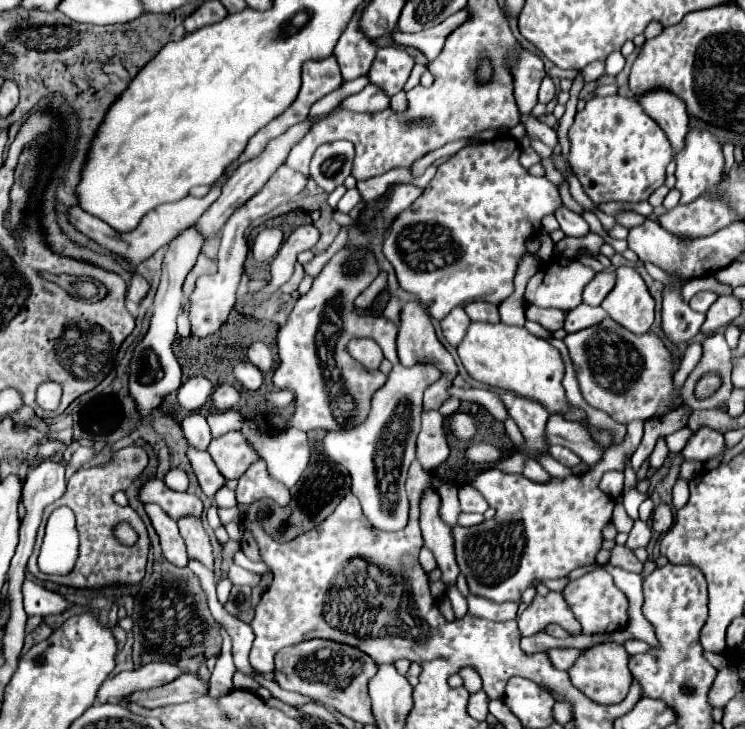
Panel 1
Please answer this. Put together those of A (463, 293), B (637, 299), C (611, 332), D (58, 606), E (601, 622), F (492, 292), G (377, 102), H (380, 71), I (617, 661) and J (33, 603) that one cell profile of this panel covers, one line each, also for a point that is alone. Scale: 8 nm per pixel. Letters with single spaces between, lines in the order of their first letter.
A F
B
C
D J
E
G
H
I

